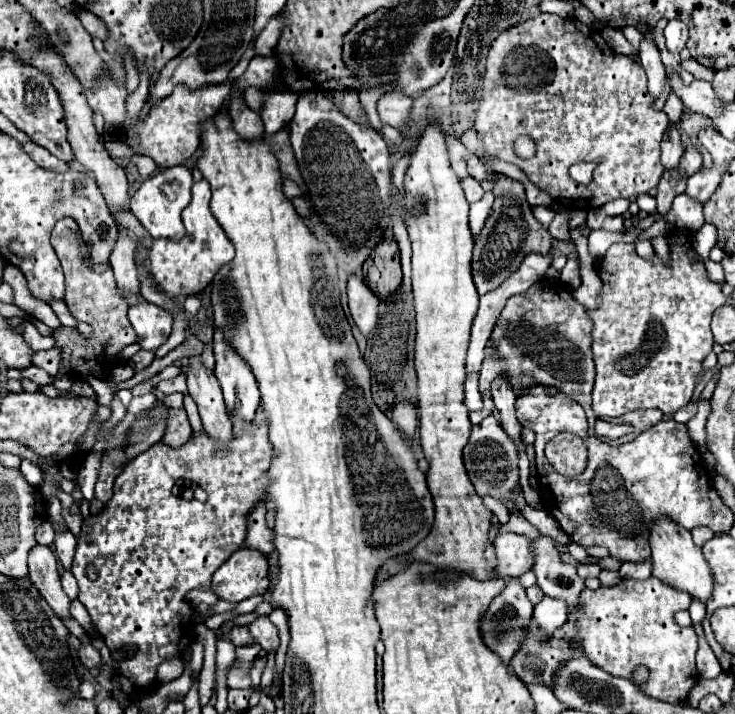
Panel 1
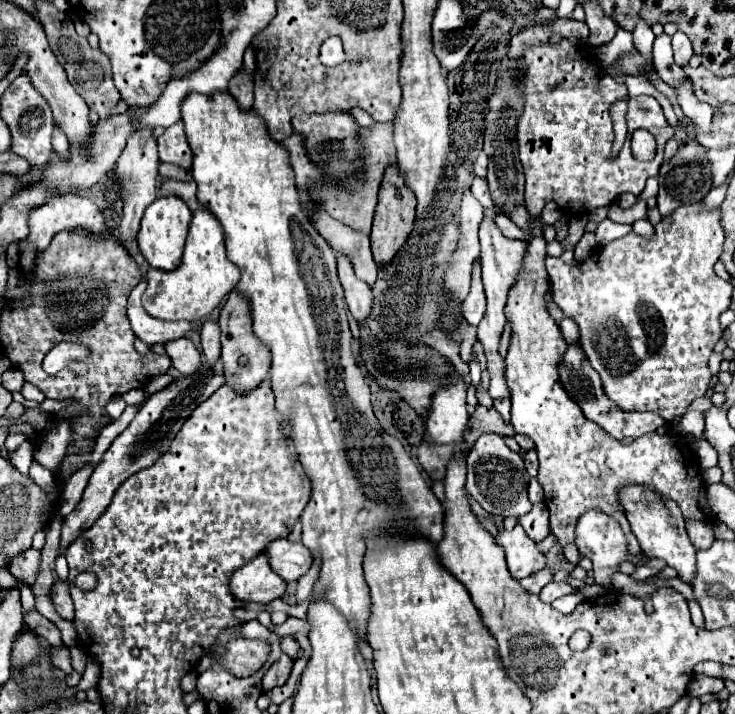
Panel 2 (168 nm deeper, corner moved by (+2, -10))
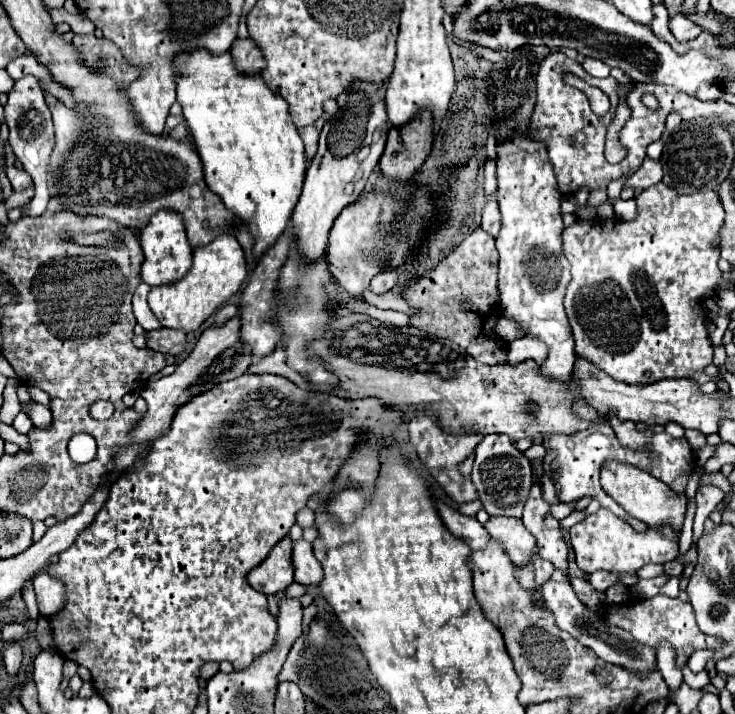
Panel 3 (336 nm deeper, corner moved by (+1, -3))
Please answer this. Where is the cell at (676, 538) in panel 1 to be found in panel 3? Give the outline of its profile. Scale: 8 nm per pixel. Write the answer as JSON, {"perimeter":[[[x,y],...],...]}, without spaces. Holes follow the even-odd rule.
{"perimeter":[[[609,462],[605,464],[605,468],[601,470],[601,486],[605,488],[605,492],[623,506],[623,510],[645,522],[649,528],[659,530],[663,526],[669,526],[675,534],[681,532],[683,528],[683,518],[685,518],[685,510],[687,510],[687,498],[683,494],[673,492],[665,482],[657,480],[655,476],[651,476],[649,472],[637,468],[637,466],[629,466],[629,464],[617,464],[617,462]]]}

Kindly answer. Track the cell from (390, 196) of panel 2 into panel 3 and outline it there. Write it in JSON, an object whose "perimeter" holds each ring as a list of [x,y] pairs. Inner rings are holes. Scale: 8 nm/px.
{"perimeter":[[[429,112],[417,116],[405,128],[391,128],[385,152],[379,160],[381,174],[389,180],[411,180],[425,164],[431,152],[431,120]]]}

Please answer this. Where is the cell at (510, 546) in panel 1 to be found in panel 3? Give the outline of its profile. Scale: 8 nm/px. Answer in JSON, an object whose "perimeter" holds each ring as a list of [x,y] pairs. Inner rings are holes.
{"perimeter":[[[493,516],[489,518],[485,528],[493,538],[505,544],[505,550],[509,552],[509,558],[513,560],[515,566],[523,568],[537,554],[535,536],[521,524],[519,518]]]}

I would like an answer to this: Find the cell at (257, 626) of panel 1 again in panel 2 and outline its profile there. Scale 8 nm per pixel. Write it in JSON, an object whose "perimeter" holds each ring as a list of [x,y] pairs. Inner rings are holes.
{"perimeter":[[[282,655],[278,663],[274,663],[268,673],[264,675],[264,691],[270,691],[274,687],[280,687],[280,685],[286,685],[290,673],[292,673],[292,665],[294,661],[288,657],[288,655]]]}

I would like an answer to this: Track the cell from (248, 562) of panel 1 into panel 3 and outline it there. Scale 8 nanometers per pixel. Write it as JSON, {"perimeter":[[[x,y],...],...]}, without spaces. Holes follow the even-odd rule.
{"perimeter":[[[285,536],[281,542],[275,544],[269,556],[247,574],[249,586],[263,594],[275,594],[279,590],[285,590],[293,582],[293,566],[289,564],[289,548],[291,548],[291,540],[289,536]]]}

